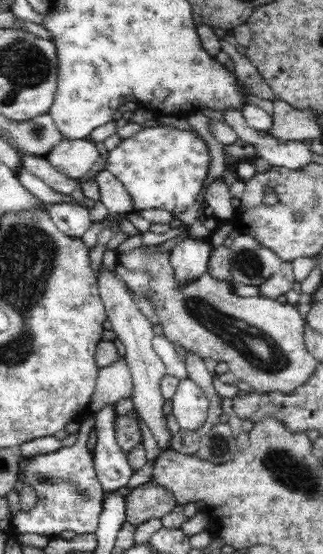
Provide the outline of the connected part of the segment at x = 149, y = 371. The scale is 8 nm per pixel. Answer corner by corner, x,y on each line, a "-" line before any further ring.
103,267
100,268
100,275
97,278
100,299
104,303
106,317
112,323
112,330
127,350
125,359
132,373
134,409
143,418
145,425
149,427
157,445
165,451
172,442
171,431
167,426
166,416
163,414
165,400
163,400
163,394
159,388
163,375
166,375
166,367
152,347
151,340
155,336
152,323
139,310
133,302
134,300
129,296
128,289
119,281
120,277
117,277
115,272
109,272

